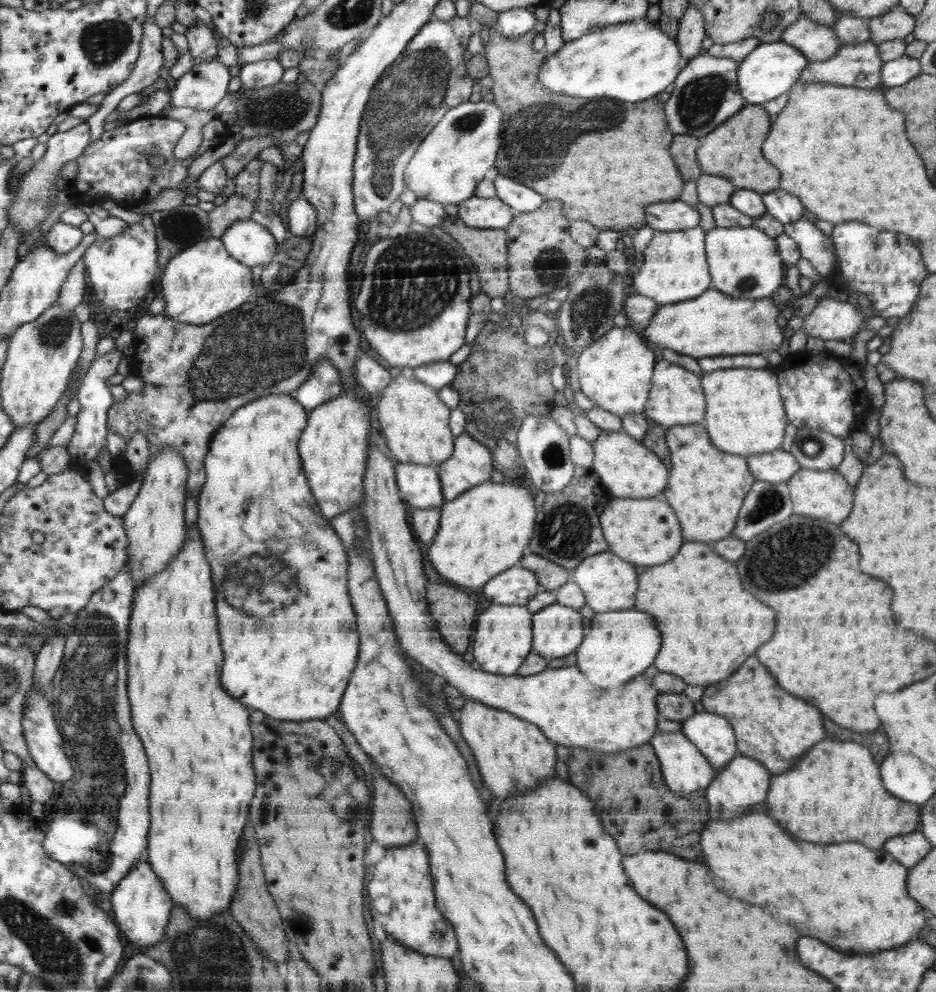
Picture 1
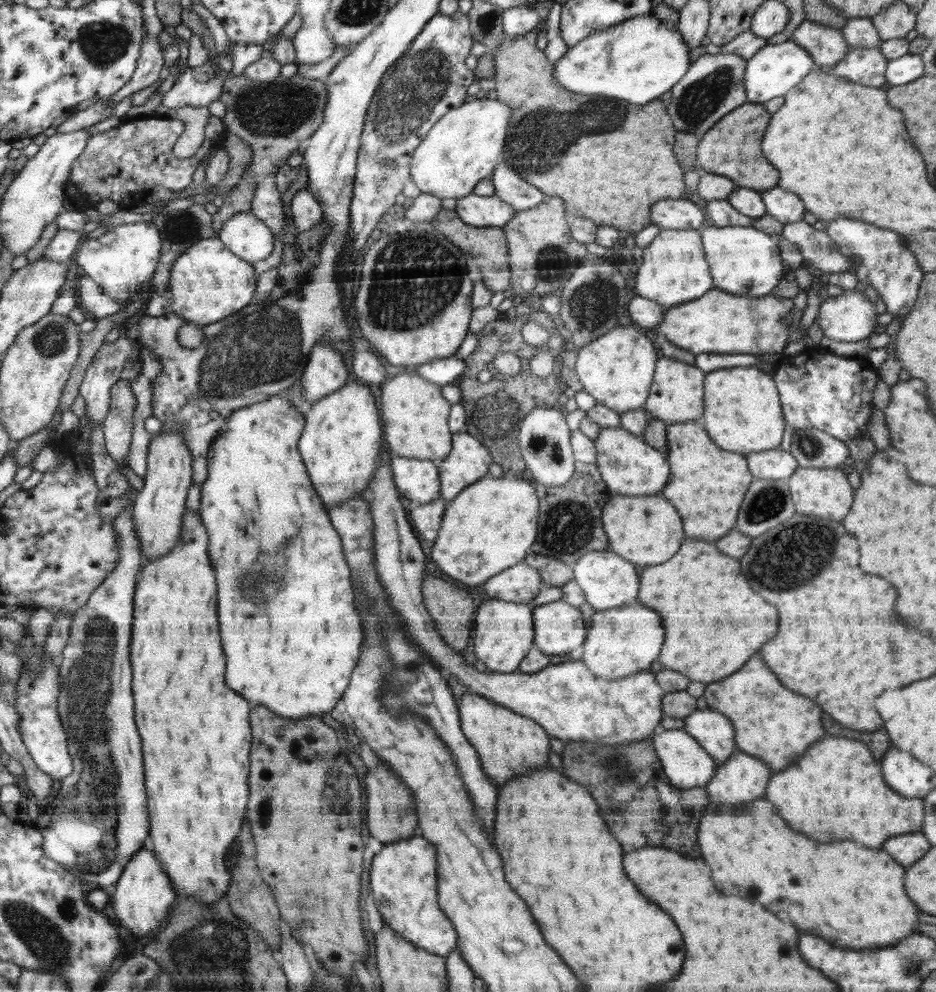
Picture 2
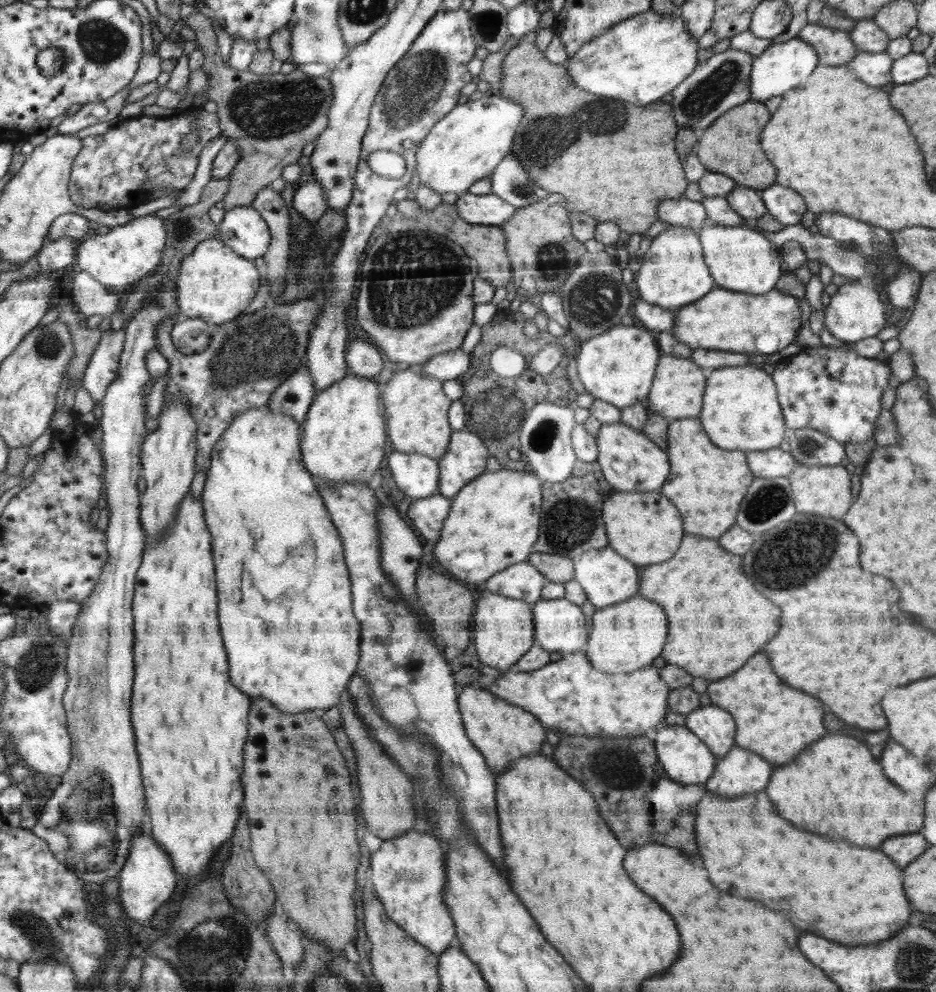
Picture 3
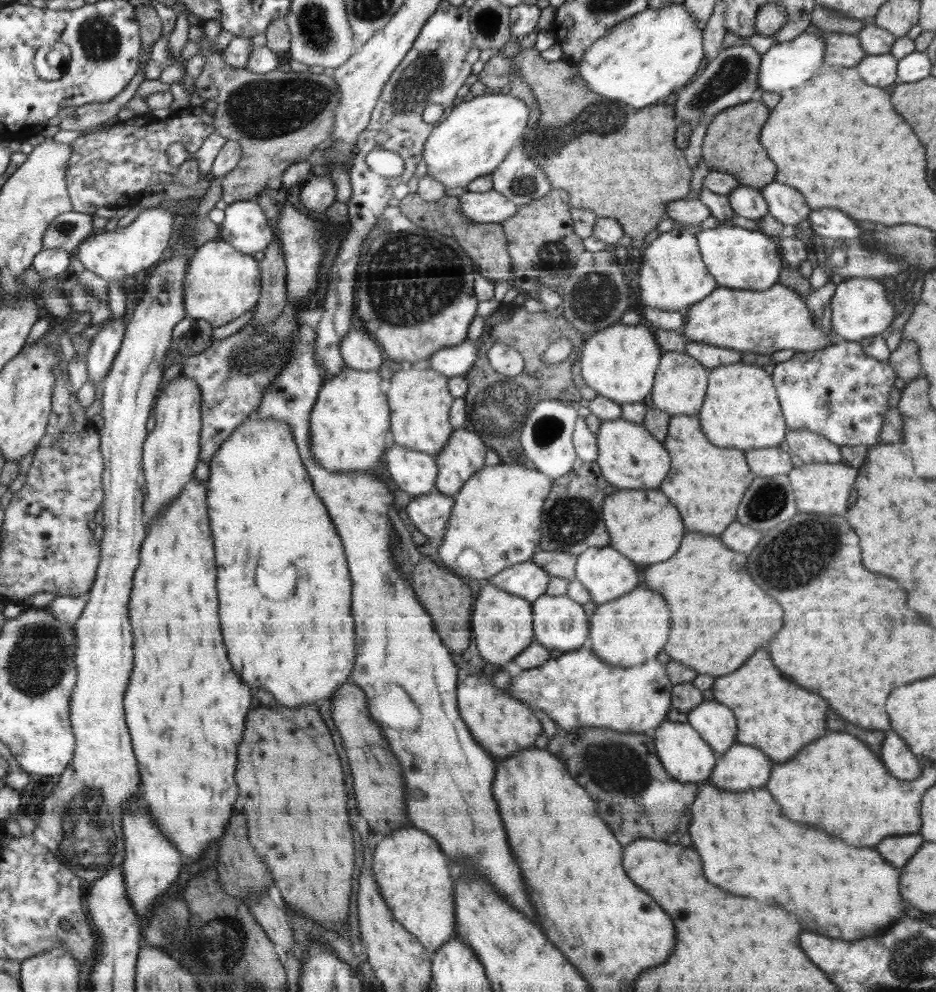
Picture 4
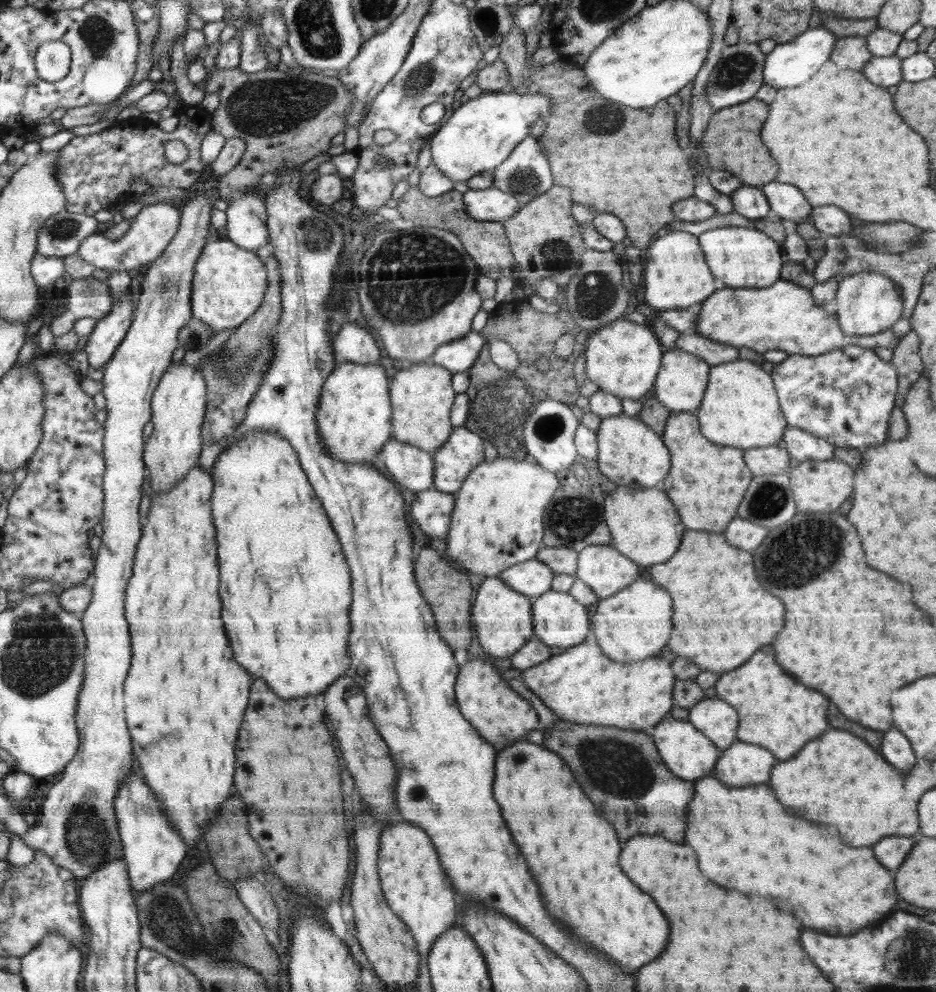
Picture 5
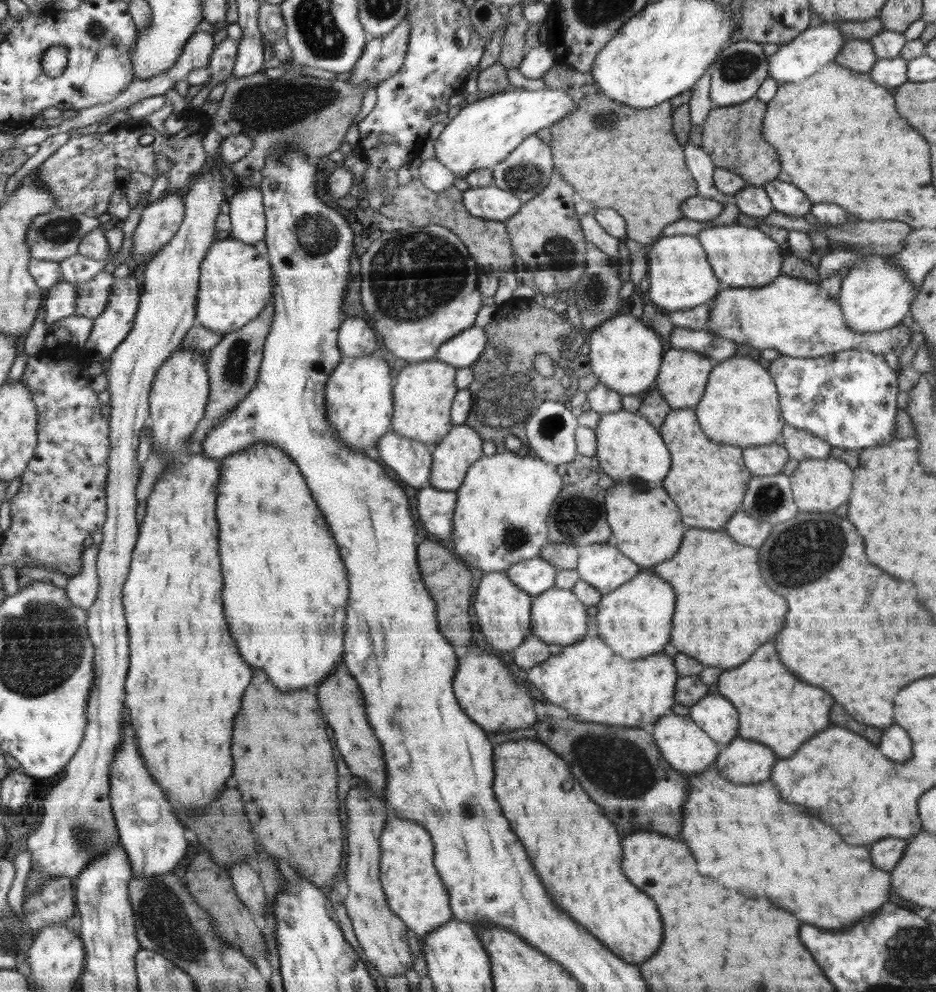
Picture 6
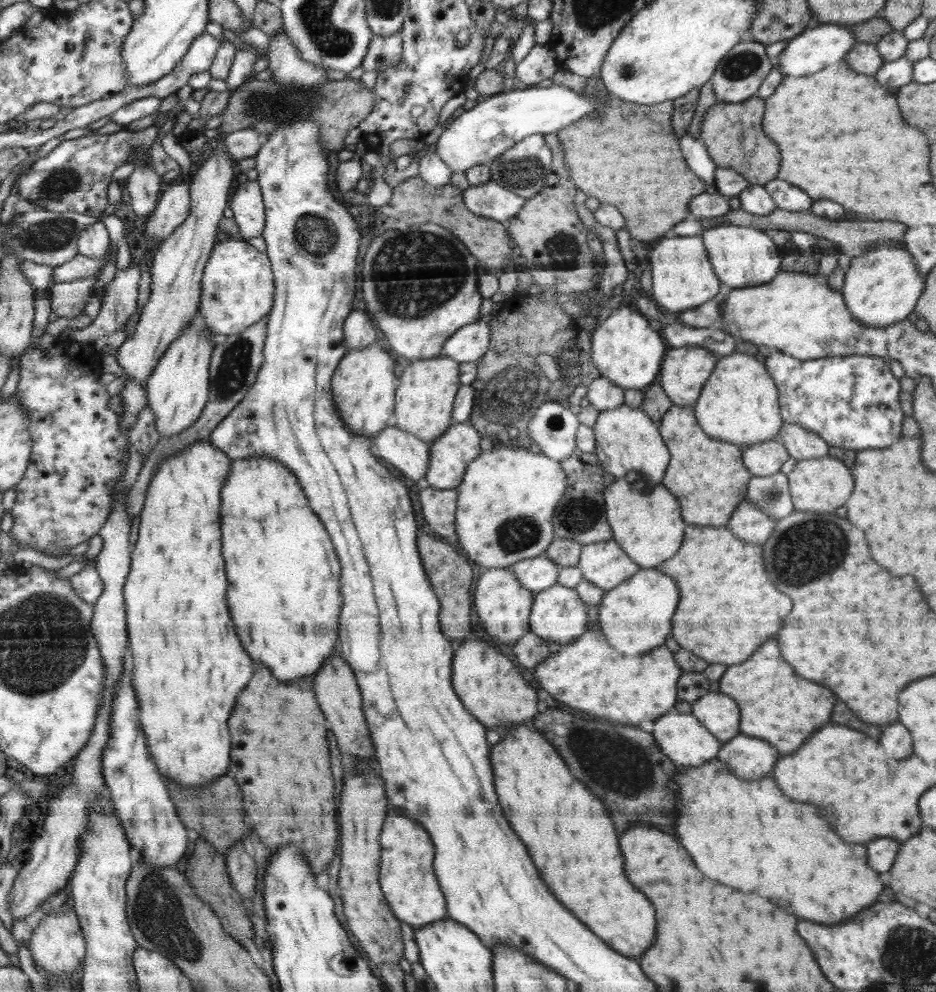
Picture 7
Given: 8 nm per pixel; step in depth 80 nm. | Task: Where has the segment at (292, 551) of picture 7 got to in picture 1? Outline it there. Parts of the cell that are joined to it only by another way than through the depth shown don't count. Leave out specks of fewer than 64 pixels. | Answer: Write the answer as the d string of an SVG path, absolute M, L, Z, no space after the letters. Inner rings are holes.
M271 394L257 398L244 406L244 410L236 410L232 418L228 418L228 426L220 428L216 435L216 442L212 443L212 454L208 454L208 486L205 484L204 494L197 497L197 521L199 530L204 530L204 542L208 542L208 558L212 558L211 570L216 570L216 602L220 604L220 636L222 636L222 650L224 650L224 666L220 672L222 688L228 694L236 694L244 706L252 706L250 710L259 710L270 718L280 720L325 720L332 712L338 711L338 704L343 700L342 694L347 690L348 680L358 666L359 645L361 642L358 631L358 618L354 609L349 590L349 555L341 538L334 527L321 515L318 502L311 490L303 472L301 457L298 450L298 440L307 426L310 414L303 405L291 395ZM262 618L262 620L260 620ZM254 622L254 624L252 624ZM240 628L250 628L250 634L236 634L242 632Z

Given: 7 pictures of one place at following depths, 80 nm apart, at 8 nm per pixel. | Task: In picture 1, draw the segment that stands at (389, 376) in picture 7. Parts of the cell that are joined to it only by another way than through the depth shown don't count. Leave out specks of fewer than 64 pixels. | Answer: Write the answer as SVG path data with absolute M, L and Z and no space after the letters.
M342 392L330 402L325 402L308 413L307 426L300 439L299 454L304 454L304 468L312 478L311 494L324 510L328 521L357 506L362 498L362 478L370 460L370 410L366 404L352 396L356 392Z

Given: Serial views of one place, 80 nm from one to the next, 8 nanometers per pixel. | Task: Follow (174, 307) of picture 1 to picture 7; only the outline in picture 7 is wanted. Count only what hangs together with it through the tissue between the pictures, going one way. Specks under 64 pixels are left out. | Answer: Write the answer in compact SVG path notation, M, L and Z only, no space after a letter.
M231 237L216 246L204 270L199 316L212 332L225 335L243 333L270 314L274 291L275 280L266 254L258 252L246 239Z

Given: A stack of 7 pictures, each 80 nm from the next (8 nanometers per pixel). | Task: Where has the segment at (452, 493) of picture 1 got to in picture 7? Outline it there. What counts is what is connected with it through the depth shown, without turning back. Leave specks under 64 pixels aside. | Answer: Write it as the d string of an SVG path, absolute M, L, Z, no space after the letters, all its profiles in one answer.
M470 422L453 423L432 443L431 465L423 485L444 490L462 484L467 466L479 457L480 445L480 434Z

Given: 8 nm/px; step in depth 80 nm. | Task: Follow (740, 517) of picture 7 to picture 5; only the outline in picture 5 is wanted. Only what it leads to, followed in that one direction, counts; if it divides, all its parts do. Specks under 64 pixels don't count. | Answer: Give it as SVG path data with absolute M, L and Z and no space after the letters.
M735 516L722 533L728 544L742 548L742 550L754 550L756 546L760 546L760 542L768 534L768 530L770 528L758 526Z

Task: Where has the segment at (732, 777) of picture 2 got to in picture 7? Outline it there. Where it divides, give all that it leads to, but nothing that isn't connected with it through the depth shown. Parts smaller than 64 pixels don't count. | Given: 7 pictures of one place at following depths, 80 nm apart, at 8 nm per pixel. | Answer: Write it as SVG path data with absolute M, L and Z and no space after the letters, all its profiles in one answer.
M740 733L720 747L717 759L744 780L760 780L768 776L780 758L778 750L764 740Z

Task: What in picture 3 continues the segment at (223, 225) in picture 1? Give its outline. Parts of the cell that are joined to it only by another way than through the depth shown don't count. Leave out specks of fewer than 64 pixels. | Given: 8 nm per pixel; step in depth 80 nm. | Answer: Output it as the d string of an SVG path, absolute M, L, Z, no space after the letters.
M192 12L183 24L195 32L195 40L205 58L200 69L209 76L209 88L201 96L197 96L194 106L203 106L208 100L215 102L218 106L216 115L219 117L222 135L235 139L240 148L240 160L228 176L228 193L222 200L224 212L228 213L236 207L251 205L262 190L281 177L284 166L294 164L299 158L309 154L314 143L330 126L329 114L335 100L335 87L330 77L307 76L299 68L286 75L282 73L260 75L248 69L236 70L222 61L211 19L202 13Z

